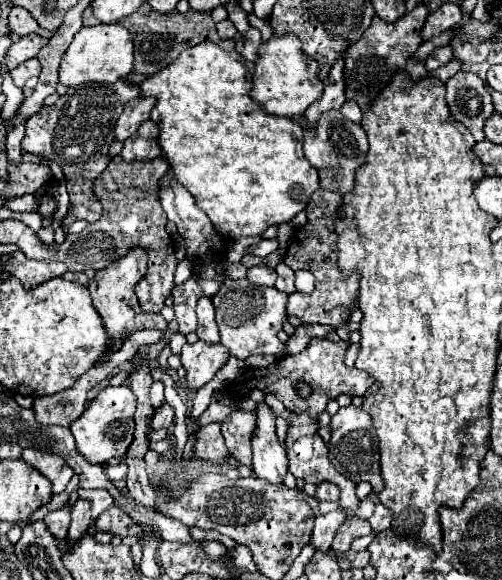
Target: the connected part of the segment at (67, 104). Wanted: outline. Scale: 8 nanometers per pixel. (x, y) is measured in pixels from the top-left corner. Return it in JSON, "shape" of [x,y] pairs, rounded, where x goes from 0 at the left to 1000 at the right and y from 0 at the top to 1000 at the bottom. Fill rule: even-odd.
{"shape":[[[237,138],[221,148],[213,145],[173,145],[137,152],[129,166],[114,172],[106,183],[86,183],[70,200],[54,207],[54,228],[42,245],[46,262],[62,262],[74,269],[94,269],[122,279],[133,331],[141,338],[141,359],[125,376],[122,393],[133,397],[149,379],[165,376],[173,383],[189,383],[201,372],[201,352],[189,345],[185,314],[217,283],[217,252],[229,241],[225,217],[245,193],[249,179],[273,169],[273,152]]]}

